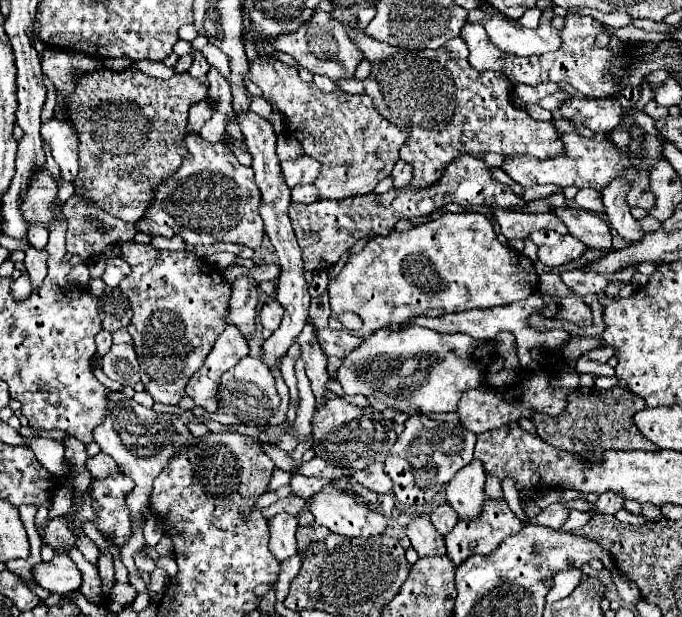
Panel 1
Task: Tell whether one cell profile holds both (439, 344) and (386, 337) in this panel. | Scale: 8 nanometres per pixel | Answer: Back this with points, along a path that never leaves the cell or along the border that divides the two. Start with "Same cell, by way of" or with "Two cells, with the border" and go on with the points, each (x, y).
Same cell, by way of (412, 344)

